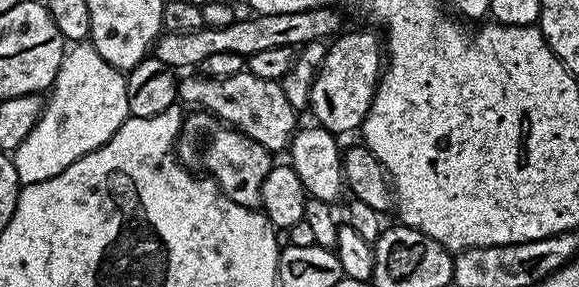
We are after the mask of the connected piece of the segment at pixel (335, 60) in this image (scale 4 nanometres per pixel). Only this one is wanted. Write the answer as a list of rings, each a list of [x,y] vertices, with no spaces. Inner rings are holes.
[[[378,31],[346,32],[330,41],[321,69],[312,82],[308,107],[316,119],[314,121],[336,136],[358,131],[362,127],[372,106],[385,60]]]

